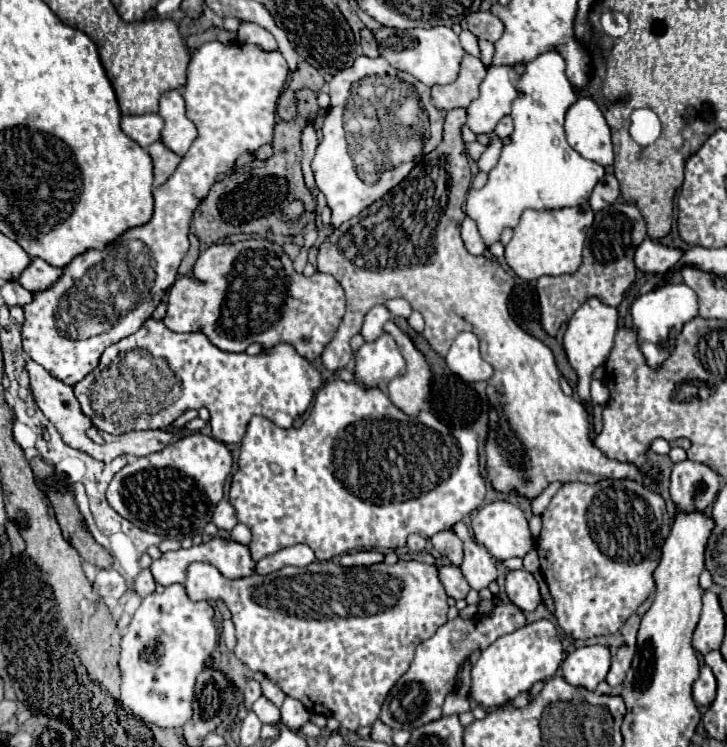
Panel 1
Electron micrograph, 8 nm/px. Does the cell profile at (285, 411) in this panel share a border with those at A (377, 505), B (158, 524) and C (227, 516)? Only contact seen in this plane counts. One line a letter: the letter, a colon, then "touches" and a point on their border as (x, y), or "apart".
A: touches (267, 419)
B: touches (217, 439)
C: apart

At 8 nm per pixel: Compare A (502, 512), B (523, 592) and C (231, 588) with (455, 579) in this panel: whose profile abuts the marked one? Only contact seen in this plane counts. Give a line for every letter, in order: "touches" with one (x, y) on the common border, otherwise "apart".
A: apart
B: apart
C: touches (442, 583)

